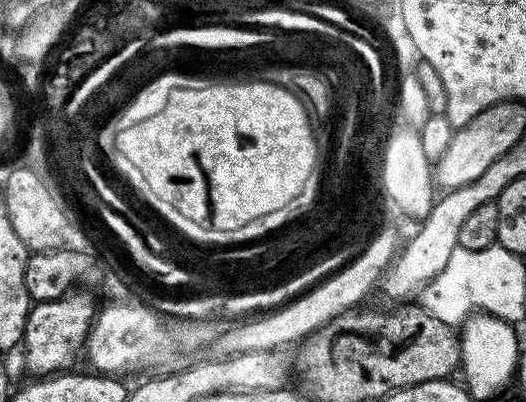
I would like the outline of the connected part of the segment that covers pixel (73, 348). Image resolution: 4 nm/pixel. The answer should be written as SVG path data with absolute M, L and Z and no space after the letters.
M68 293L62 299L36 302L31 308L21 344L23 363L35 377L52 377L72 370L75 358L84 350L91 325L95 322L97 306L87 295Z

